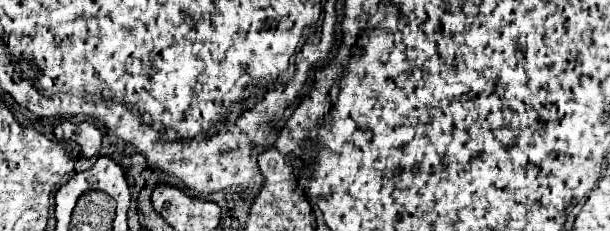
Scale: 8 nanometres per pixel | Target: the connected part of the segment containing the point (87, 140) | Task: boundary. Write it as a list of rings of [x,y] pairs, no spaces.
[[[65,122],[65,124],[61,124],[61,130],[63,130],[65,140],[73,140],[83,148],[85,158],[93,158],[99,152],[101,132],[91,122],[81,122],[81,124]]]

